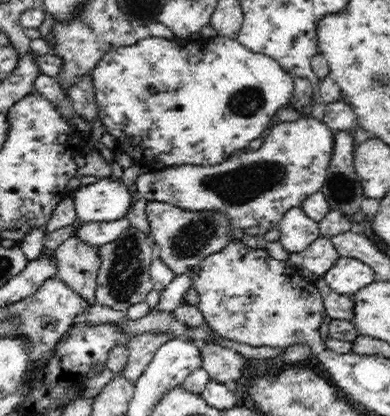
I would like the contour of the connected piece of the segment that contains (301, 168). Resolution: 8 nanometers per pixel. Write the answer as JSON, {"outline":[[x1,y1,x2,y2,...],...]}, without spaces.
{"outline":[[301,115,297,121,279,123,267,131,264,137,249,152,227,157,215,165,191,165,163,167,156,172,141,174,132,189,141,193,148,201,159,201,178,206,183,210,216,211,228,219,230,239,241,242,243,235,265,235,269,229,278,227,283,215,292,208,299,208,303,201,322,189,331,155,333,155,334,133,323,122]]}

